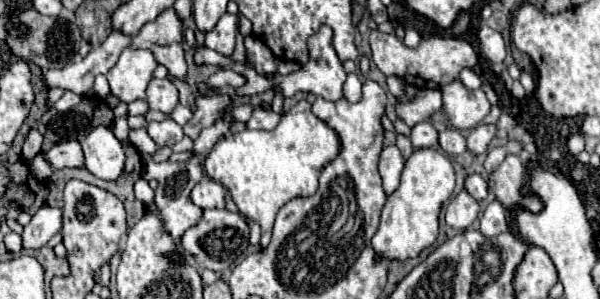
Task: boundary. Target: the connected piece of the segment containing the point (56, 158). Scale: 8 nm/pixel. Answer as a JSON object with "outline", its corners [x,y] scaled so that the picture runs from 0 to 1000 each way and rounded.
{"outline":[[[130,472],[93,478],[83,505],[67,512],[67,518],[83,545],[90,572],[103,559],[137,559],[137,498]]]}

